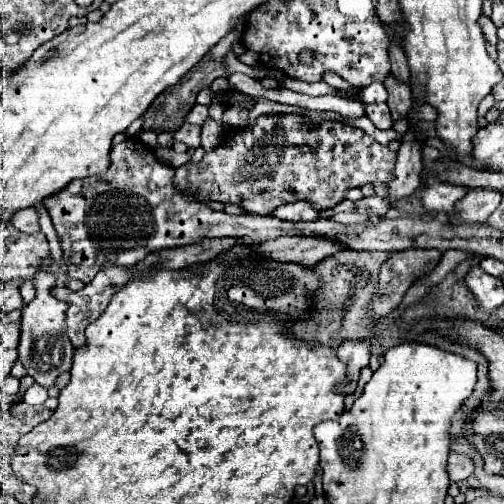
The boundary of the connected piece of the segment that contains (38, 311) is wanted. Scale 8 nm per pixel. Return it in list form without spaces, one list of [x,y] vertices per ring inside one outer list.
[[[38,271],[32,277],[32,285],[36,289],[36,297],[22,307],[22,327],[20,327],[20,345],[18,357],[28,371],[28,375],[42,387],[52,387],[56,377],[62,371],[70,371],[74,347],[70,339],[66,339],[66,303],[54,299],[50,295],[50,287],[54,287],[54,273]]]

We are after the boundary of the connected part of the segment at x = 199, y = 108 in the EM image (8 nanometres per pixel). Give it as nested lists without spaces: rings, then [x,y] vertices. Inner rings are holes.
[[[196,103],[196,105],[190,109],[190,115],[186,115],[186,121],[202,125],[202,123],[204,123],[208,117],[210,117],[208,107],[206,107],[206,105],[198,105],[198,103]]]

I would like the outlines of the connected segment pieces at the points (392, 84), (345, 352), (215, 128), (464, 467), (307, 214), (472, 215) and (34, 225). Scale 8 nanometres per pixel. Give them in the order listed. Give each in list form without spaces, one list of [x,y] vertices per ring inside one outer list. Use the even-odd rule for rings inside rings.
[[[388,75],[384,79],[386,87],[388,87],[388,107],[392,111],[392,119],[398,121],[398,119],[404,119],[408,115],[408,111],[412,109],[412,93],[410,93],[410,85],[406,83],[400,83],[396,79],[392,79],[392,75]]]
[[[344,341],[338,347],[336,355],[342,363],[346,363],[346,373],[348,373],[348,383],[338,385],[338,391],[342,391],[342,395],[350,395],[356,391],[360,371],[368,367],[370,341]]]
[[[208,119],[208,123],[202,125],[202,147],[204,151],[214,151],[214,147],[222,139],[222,125],[216,123],[214,119]]]
[[[450,453],[448,457],[448,465],[446,465],[446,471],[448,471],[448,477],[450,481],[454,483],[460,483],[460,481],[466,481],[472,471],[474,471],[474,463],[468,455],[460,455],[460,453]]]
[[[298,201],[298,203],[290,203],[274,209],[272,217],[278,217],[282,221],[316,221],[318,211],[310,203]]]
[[[468,189],[466,197],[454,205],[452,223],[484,223],[490,213],[498,207],[502,195],[492,189]]]
[[[22,209],[14,215],[12,219],[12,225],[22,231],[22,233],[36,233],[40,231],[40,225],[38,225],[38,211],[36,209]]]

